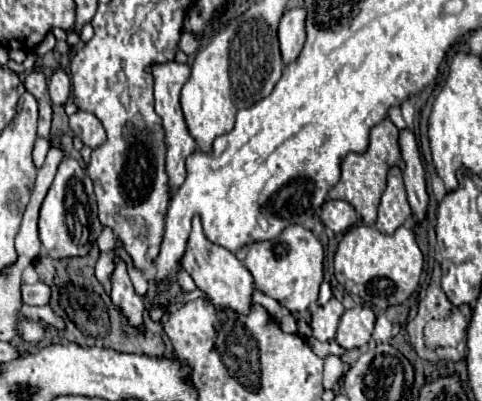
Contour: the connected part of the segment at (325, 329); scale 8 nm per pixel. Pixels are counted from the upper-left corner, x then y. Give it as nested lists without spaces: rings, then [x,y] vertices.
[[[330,298],[330,302],[318,310],[312,312],[312,332],[314,338],[318,340],[330,340],[336,336],[336,328],[338,328],[338,320],[344,314],[344,306],[336,300]]]

